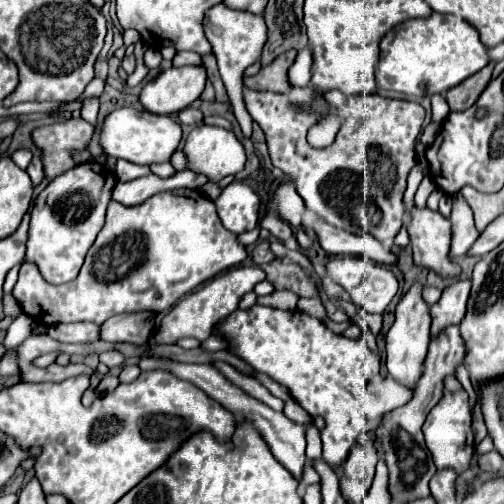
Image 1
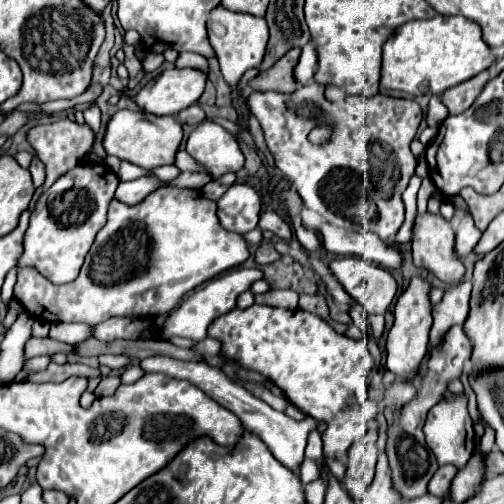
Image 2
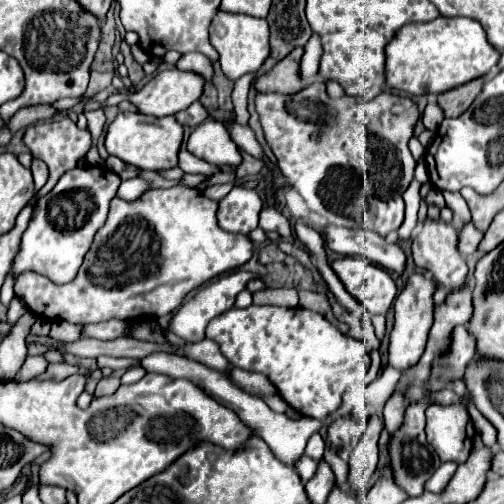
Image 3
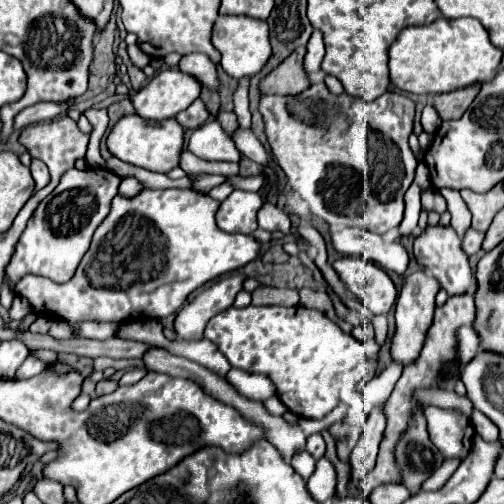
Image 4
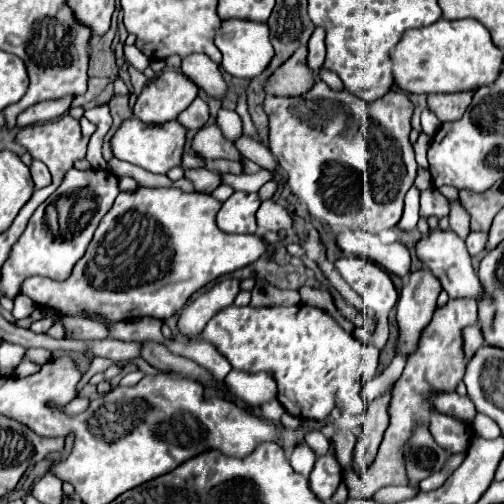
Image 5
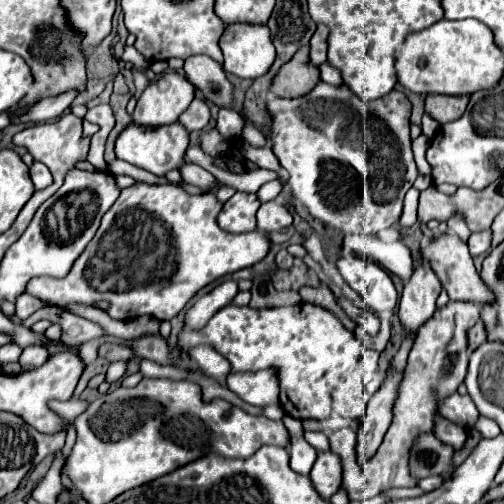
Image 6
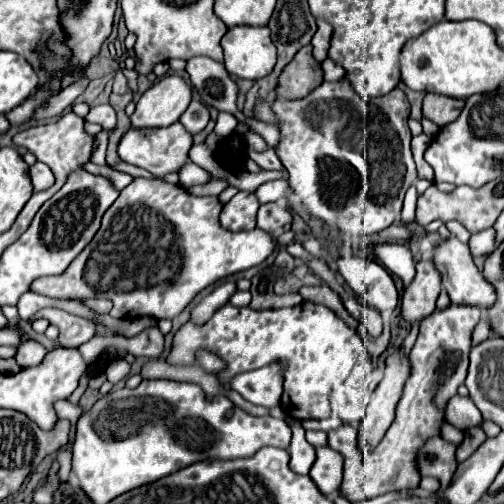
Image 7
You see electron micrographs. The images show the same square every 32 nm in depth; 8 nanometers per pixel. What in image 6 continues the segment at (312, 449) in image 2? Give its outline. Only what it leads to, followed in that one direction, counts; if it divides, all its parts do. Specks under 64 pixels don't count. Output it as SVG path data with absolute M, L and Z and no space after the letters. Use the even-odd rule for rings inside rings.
M306 432L304 438L306 438L306 442L312 444L316 450L328 450L328 448L330 448L330 446L328 446L328 438L326 438L324 432Z

